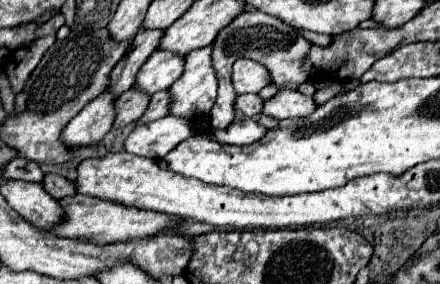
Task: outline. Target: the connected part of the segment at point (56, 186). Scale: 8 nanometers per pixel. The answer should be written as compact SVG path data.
M47 173L41 181L43 189L53 197L53 199L63 199L67 195L75 195L75 187L71 187L71 181L67 181L65 177L61 175L53 175L53 173Z

